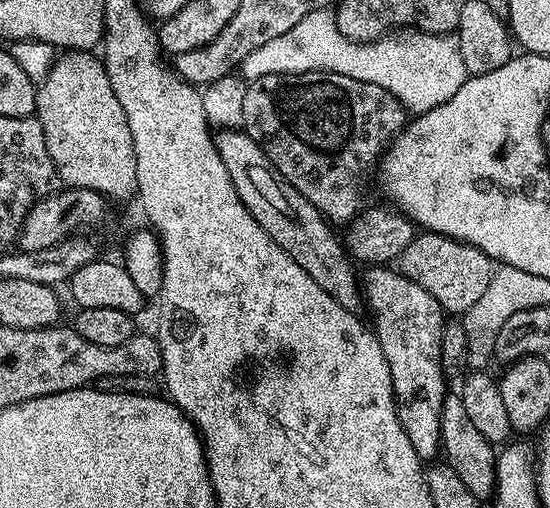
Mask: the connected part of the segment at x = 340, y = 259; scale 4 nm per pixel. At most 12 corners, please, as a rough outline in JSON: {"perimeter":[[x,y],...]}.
{"perimeter":[[244,130],[217,137],[244,207],[341,307],[363,305],[331,223]]}

